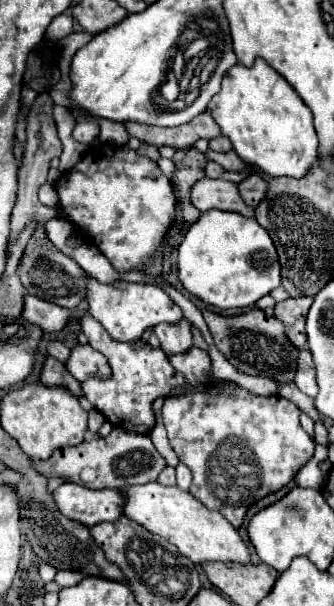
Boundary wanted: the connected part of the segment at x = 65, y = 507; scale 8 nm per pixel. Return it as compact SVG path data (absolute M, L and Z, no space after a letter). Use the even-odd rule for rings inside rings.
M63 484L53 492L61 514L85 526L115 522L123 514L125 492L121 490L91 490L79 484Z

